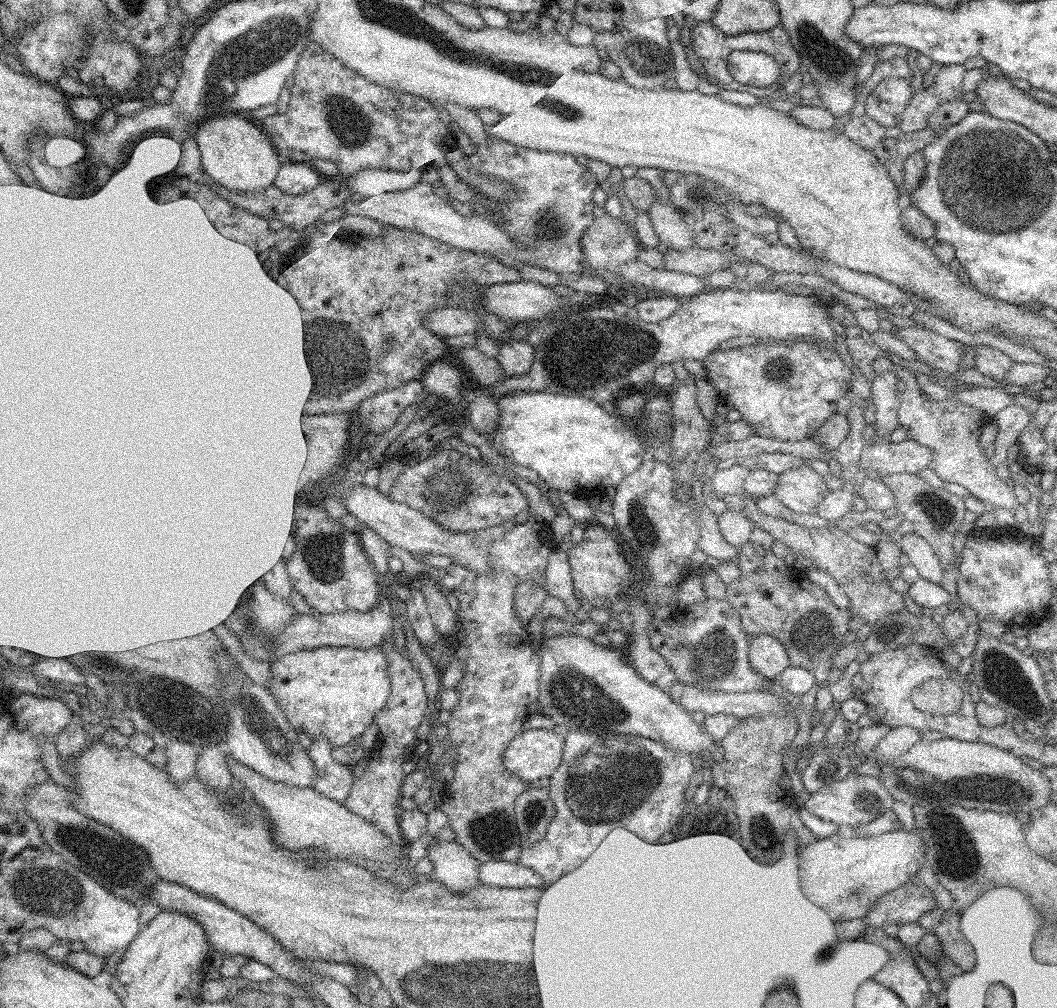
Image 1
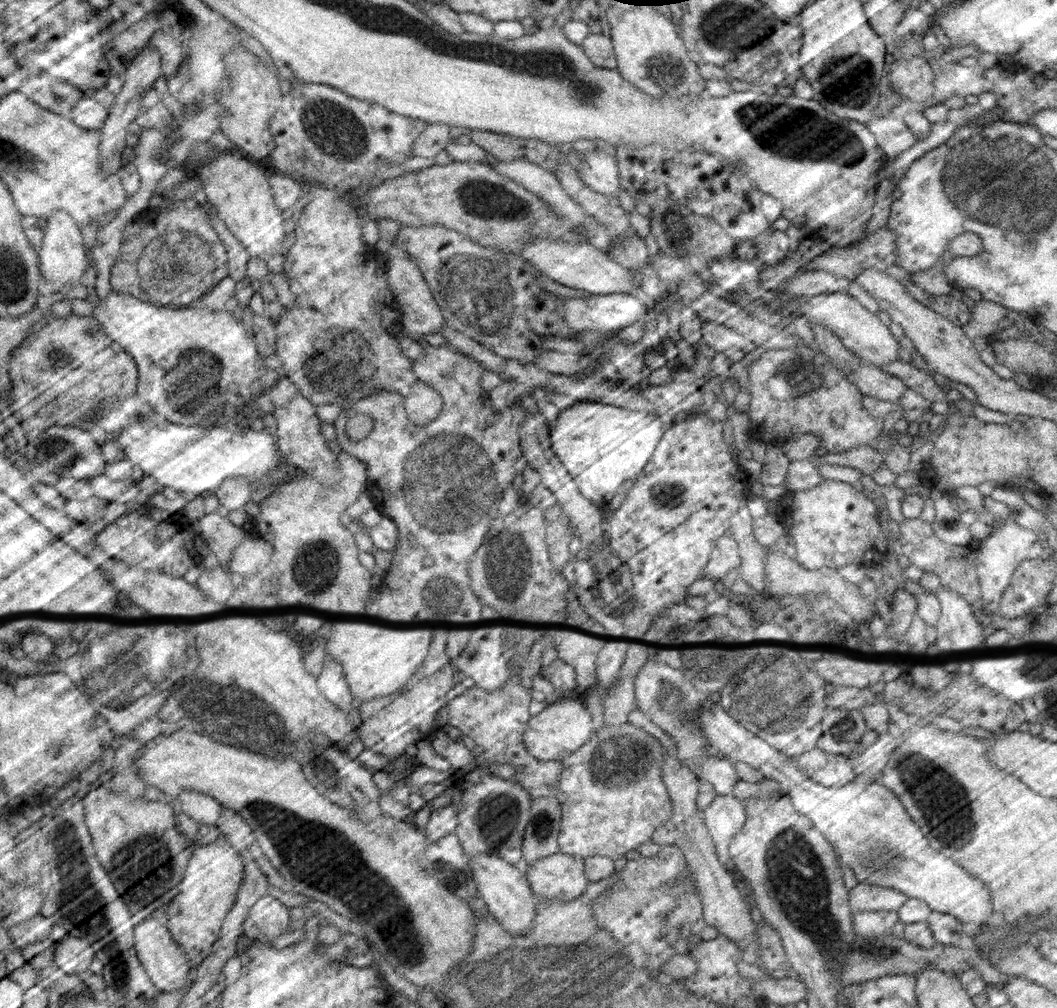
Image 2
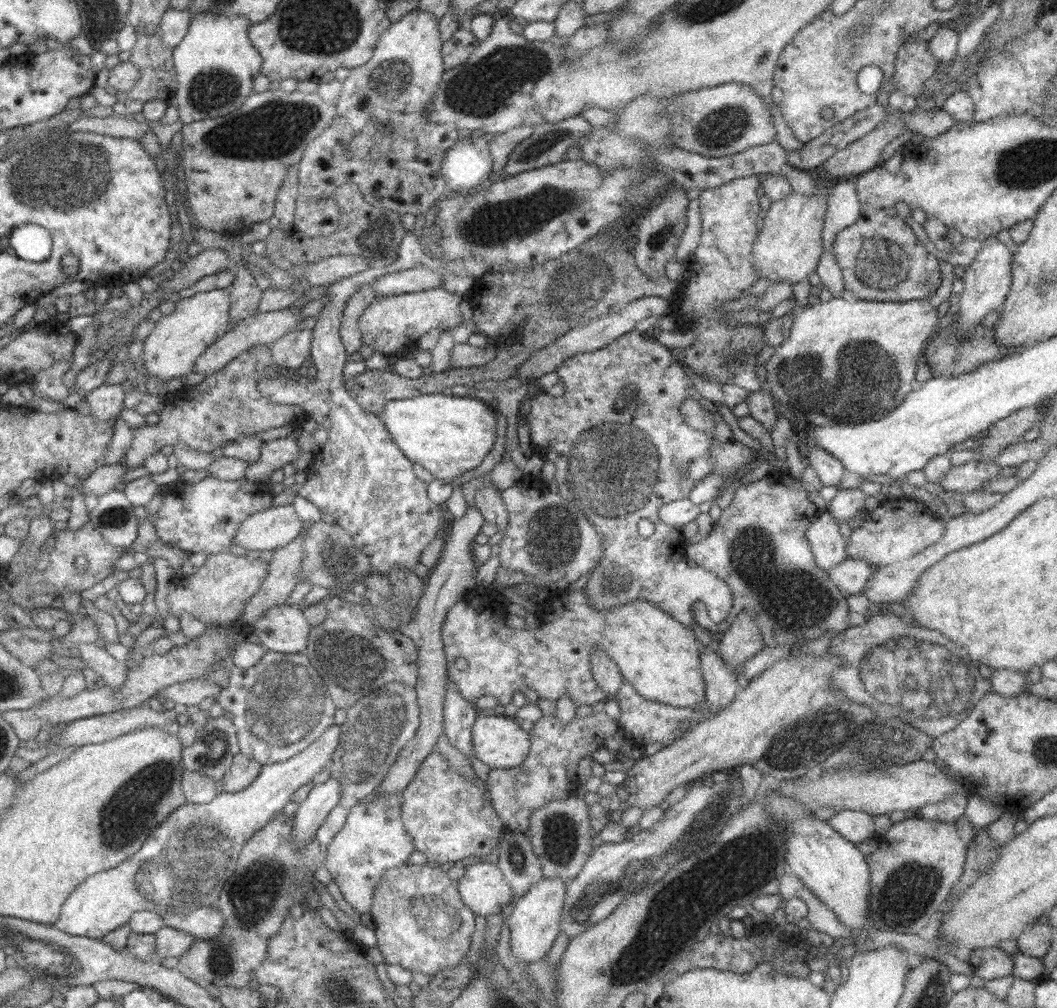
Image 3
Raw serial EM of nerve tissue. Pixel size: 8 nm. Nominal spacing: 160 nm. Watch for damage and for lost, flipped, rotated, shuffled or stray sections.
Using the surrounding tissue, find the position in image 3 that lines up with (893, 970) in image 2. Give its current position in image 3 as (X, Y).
(163, 981)

